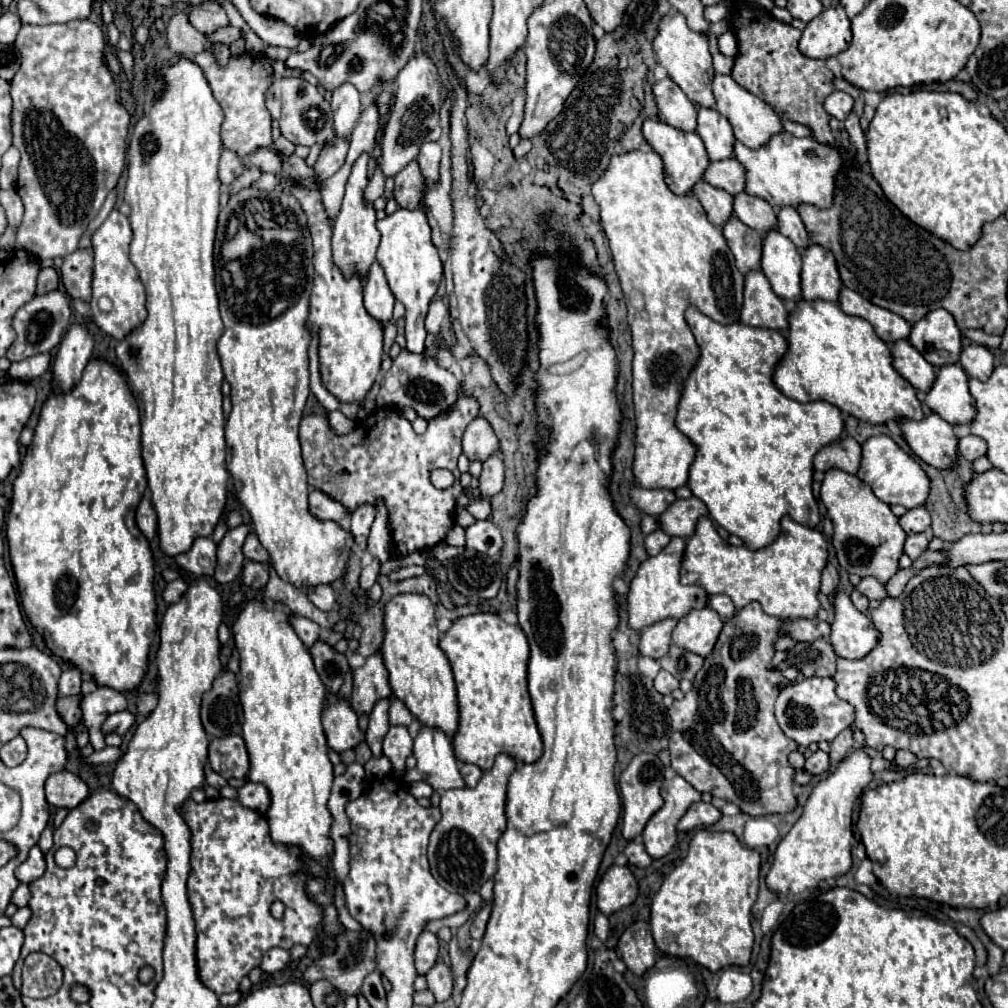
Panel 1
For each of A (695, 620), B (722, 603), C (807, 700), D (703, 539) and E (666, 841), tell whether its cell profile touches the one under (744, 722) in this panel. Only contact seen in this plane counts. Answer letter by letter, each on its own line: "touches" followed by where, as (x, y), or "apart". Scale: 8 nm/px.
A: touches (716, 640)
B: touches (731, 617)
C: touches (778, 723)
D: touches (762, 609)
E: touches (688, 782)

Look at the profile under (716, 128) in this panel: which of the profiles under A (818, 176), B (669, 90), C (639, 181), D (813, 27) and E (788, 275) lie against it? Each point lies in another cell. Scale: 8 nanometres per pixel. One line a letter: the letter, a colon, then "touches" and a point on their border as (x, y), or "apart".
A: touches (732, 147)
B: touches (695, 118)
C: apart
D: apart
E: apart

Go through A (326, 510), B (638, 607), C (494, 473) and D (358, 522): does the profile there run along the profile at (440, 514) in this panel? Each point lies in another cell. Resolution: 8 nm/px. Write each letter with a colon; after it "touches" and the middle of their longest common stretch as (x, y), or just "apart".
A: touches (333, 497)
B: apart
C: apart
D: touches (360, 504)

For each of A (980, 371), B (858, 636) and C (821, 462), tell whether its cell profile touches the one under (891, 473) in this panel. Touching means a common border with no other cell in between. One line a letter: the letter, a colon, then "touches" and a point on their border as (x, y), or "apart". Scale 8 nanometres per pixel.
A: apart
B: apart
C: touches (860, 459)

